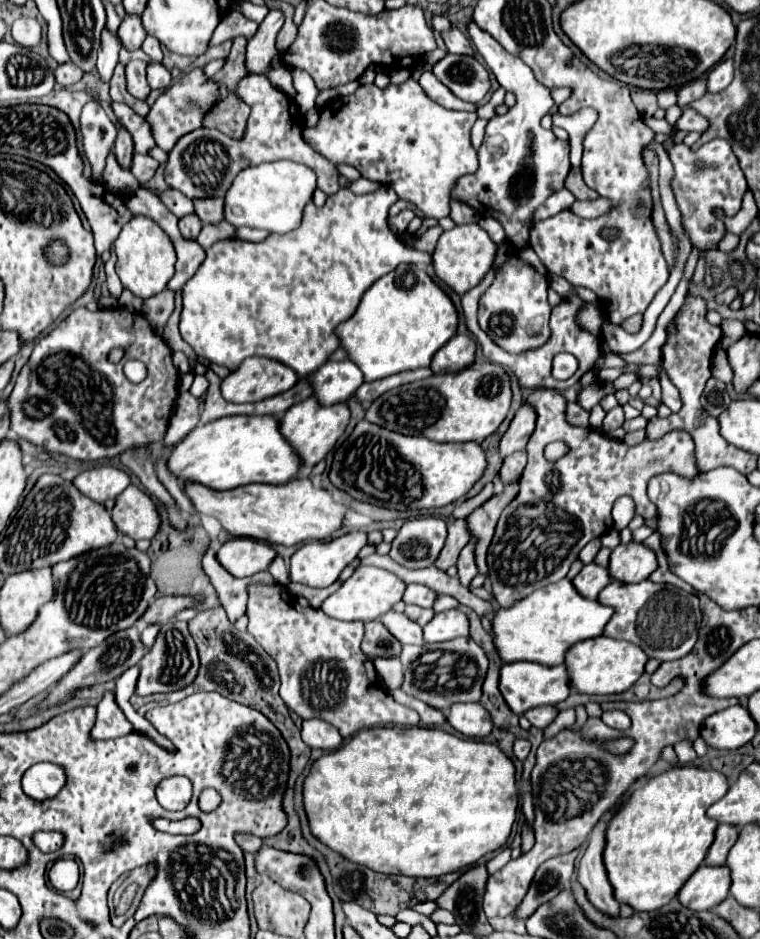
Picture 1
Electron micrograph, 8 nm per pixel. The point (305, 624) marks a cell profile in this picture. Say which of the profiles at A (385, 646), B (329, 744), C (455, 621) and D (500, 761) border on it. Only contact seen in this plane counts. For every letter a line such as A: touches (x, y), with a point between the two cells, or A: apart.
A: touches (363, 652)
B: touches (330, 724)
C: apart
D: touches (382, 725)

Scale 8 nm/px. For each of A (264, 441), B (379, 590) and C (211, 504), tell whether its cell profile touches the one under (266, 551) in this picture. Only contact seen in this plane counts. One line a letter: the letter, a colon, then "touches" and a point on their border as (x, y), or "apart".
A: apart
B: apart
C: touches (262, 540)

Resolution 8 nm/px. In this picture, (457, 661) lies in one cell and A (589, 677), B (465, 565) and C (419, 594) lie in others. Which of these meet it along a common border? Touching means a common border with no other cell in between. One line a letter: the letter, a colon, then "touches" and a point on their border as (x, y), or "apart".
A: apart
B: apart
C: apart

